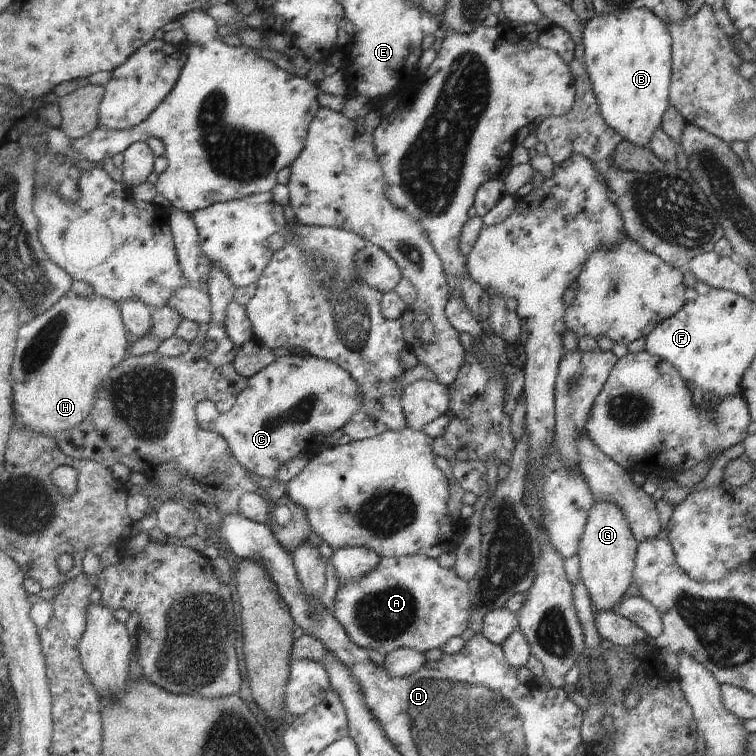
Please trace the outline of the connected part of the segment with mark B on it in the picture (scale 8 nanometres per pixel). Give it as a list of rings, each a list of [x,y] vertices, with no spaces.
[[[647,8],[593,13],[582,28],[583,54],[581,64],[585,68],[593,95],[599,104],[599,114],[609,128],[613,128],[623,140],[635,146],[647,147],[655,130],[660,129],[661,116],[668,108],[669,76],[671,76],[671,44],[667,24]]]

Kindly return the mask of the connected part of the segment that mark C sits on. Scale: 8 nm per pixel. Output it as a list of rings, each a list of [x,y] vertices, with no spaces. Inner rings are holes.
[[[291,352],[288,356],[278,357],[273,364],[249,379],[247,386],[230,412],[221,414],[219,408],[210,401],[200,403],[196,408],[199,425],[203,429],[220,433],[230,445],[236,460],[249,473],[274,480],[281,466],[285,466],[289,460],[306,452],[309,454],[319,452],[319,448],[327,442],[327,438],[333,432],[343,429],[363,402],[359,384],[346,369],[335,362],[311,354],[305,356]]]

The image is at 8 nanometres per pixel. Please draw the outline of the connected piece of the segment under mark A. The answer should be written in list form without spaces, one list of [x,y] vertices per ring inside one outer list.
[[[429,556],[383,557],[381,564],[367,576],[353,582],[338,582],[334,600],[334,616],[346,629],[347,636],[363,650],[376,650],[389,655],[403,648],[413,648],[421,654],[440,649],[455,636],[461,636],[471,622],[471,594],[469,584],[453,568],[445,569]]]

